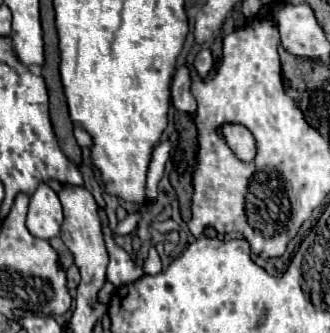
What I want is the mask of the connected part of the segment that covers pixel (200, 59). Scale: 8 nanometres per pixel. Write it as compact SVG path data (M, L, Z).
M209 48L201 50L201 52L197 54L193 66L197 68L197 72L199 72L201 76L207 76L207 72L213 68L213 54L211 54L211 50L209 50Z

